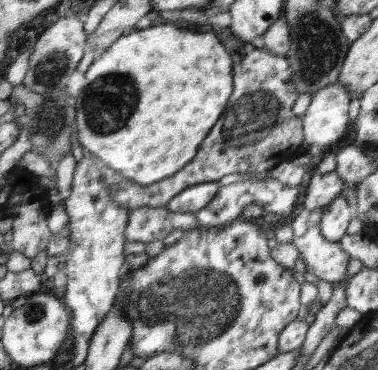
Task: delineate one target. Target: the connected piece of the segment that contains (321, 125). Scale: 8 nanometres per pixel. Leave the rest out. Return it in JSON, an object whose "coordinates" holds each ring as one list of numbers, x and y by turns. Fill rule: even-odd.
{"coordinates":[[338,80,312,96,307,112,302,116,305,120,305,144,311,150,318,151,323,147,329,147,344,135,347,125,351,123,348,119,349,102,350,92]]}

